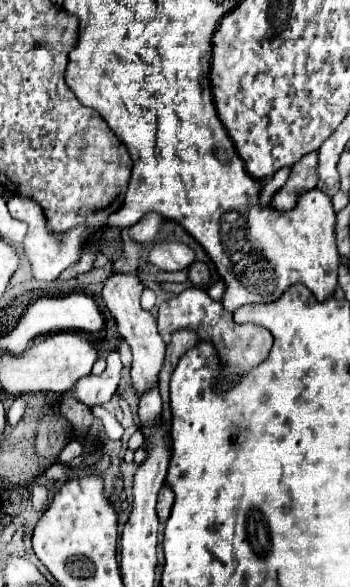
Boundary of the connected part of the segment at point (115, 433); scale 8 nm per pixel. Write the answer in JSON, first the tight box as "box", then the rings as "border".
{"box":[92,406,124,440],"border":[[[94,406],[94,408],[92,408],[92,414],[98,416],[98,418],[102,418],[104,428],[106,428],[106,436],[108,436],[110,440],[120,440],[120,438],[122,438],[124,428],[120,426],[120,422],[116,420],[114,414],[110,414],[108,410],[104,410],[102,406]]]}

